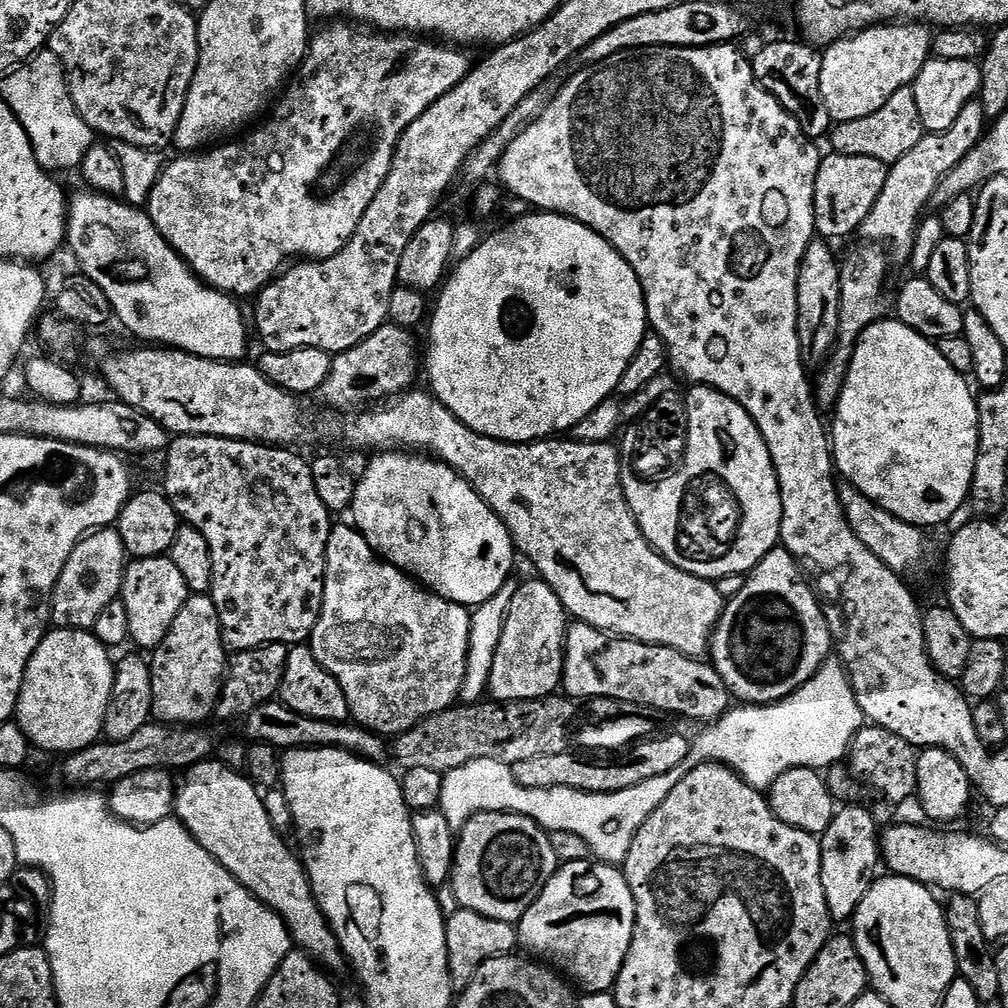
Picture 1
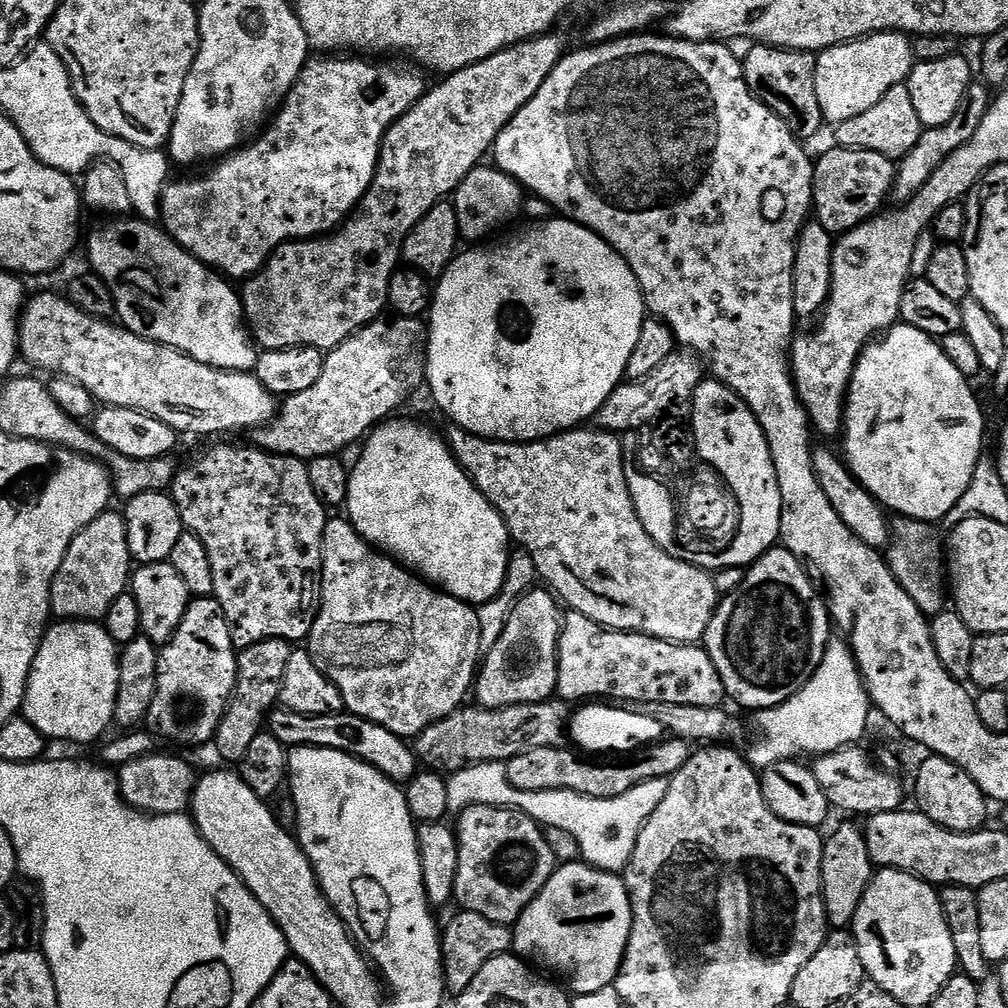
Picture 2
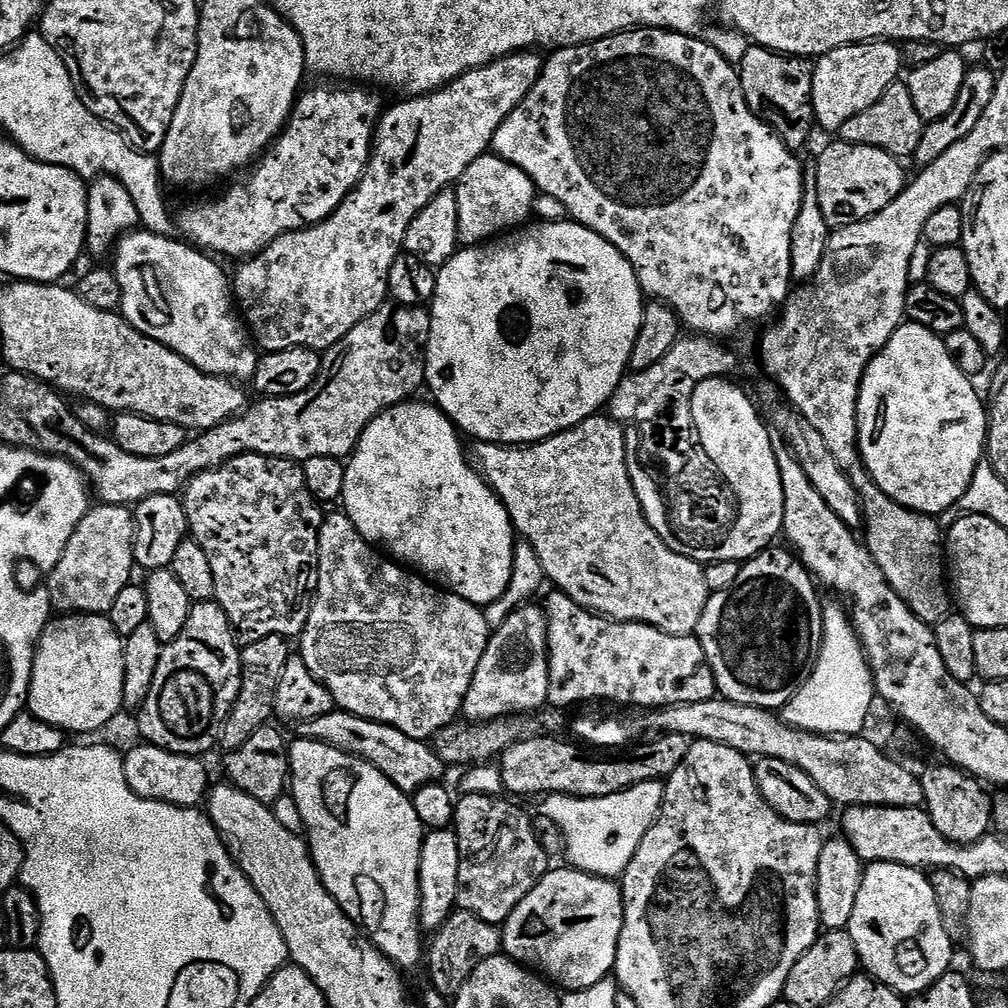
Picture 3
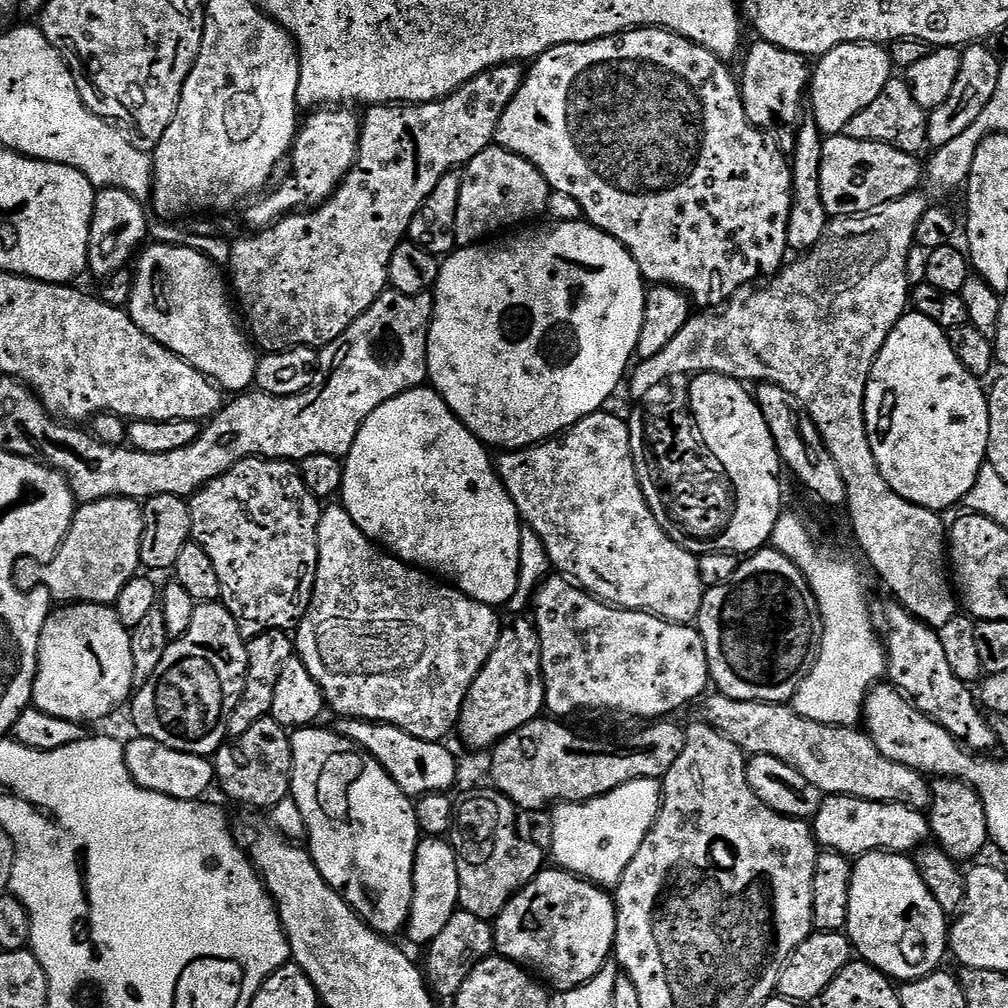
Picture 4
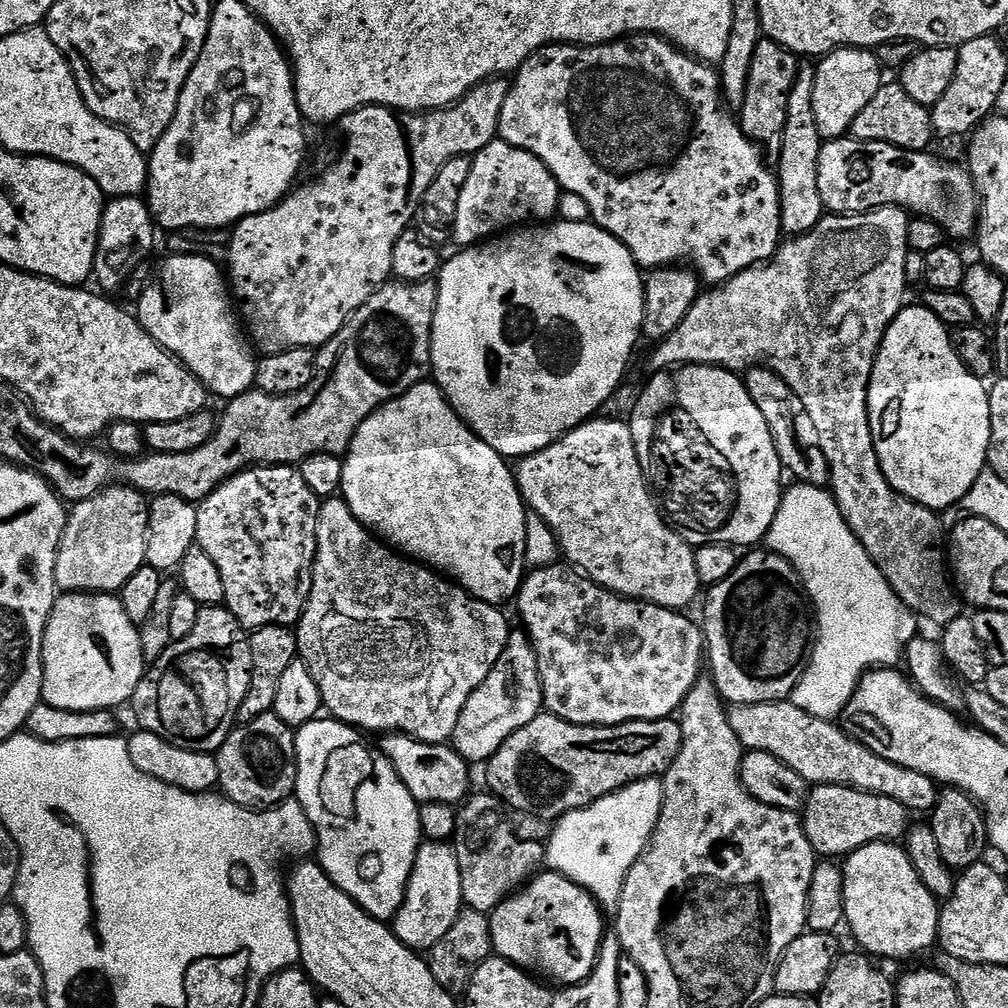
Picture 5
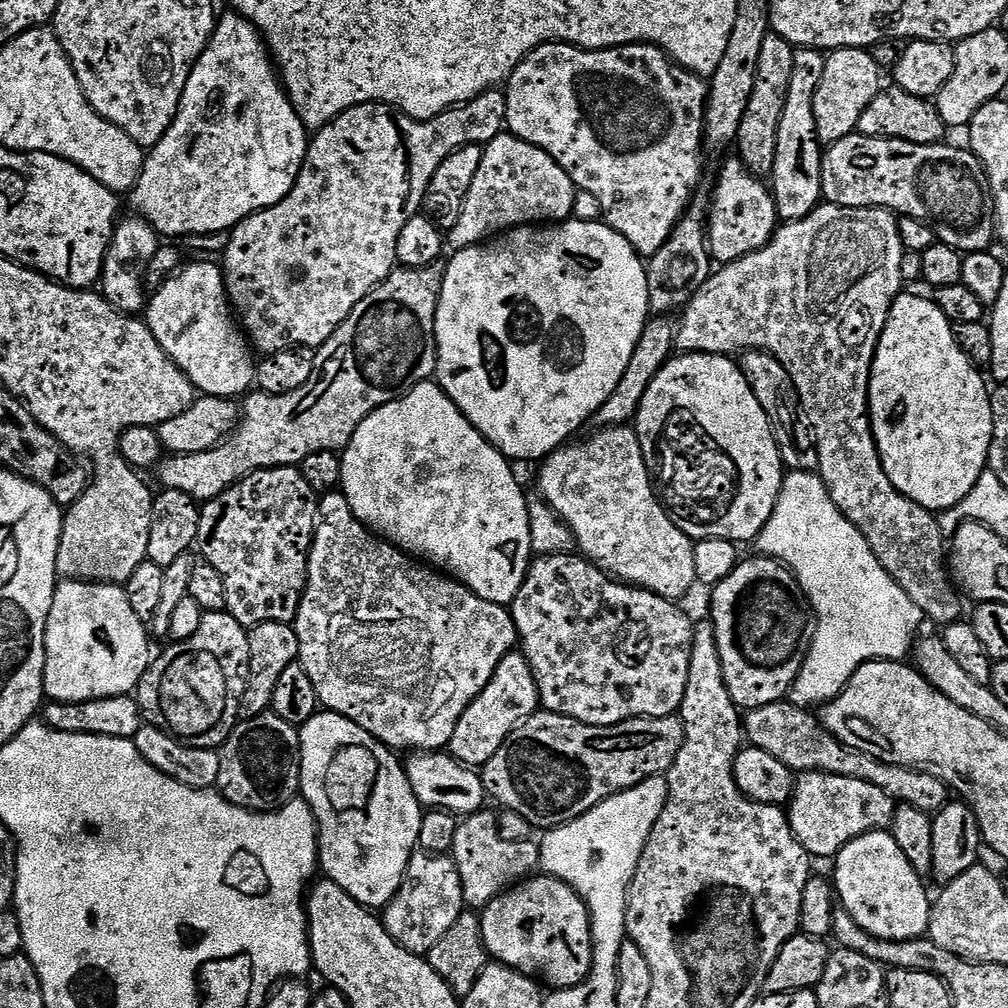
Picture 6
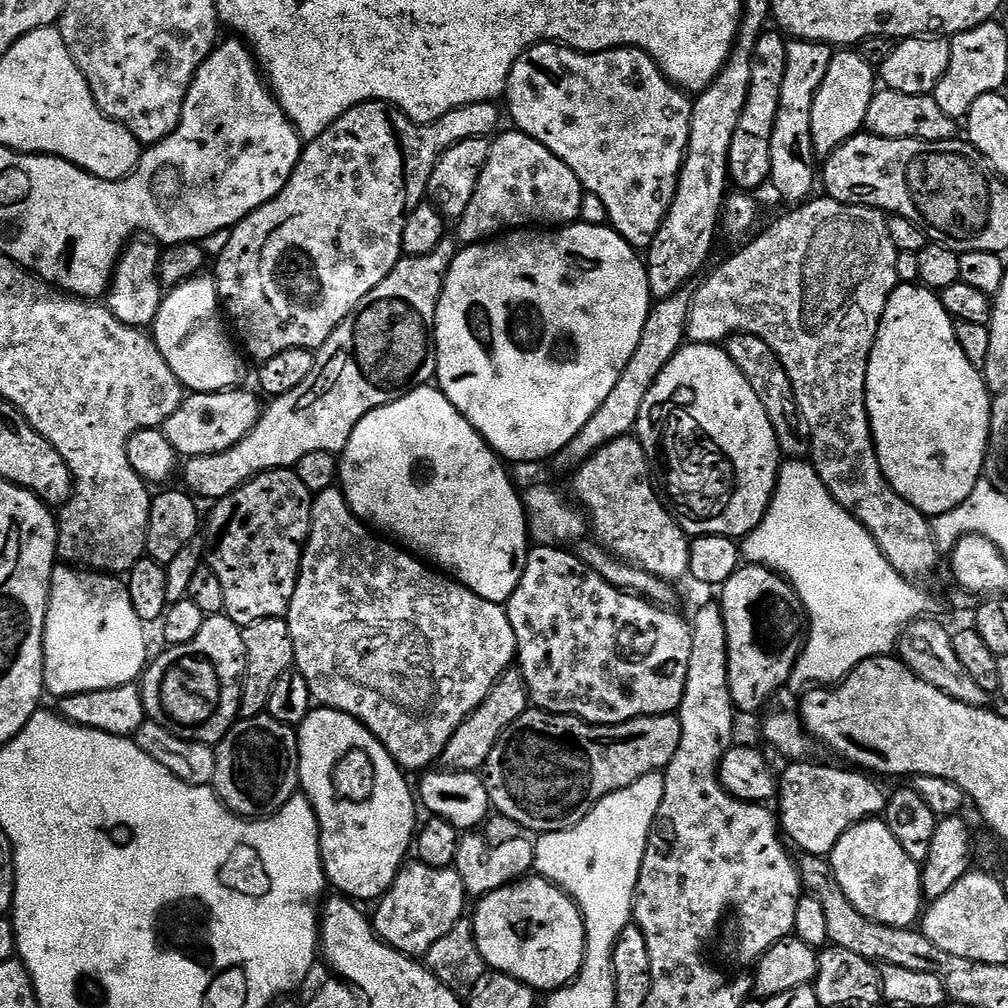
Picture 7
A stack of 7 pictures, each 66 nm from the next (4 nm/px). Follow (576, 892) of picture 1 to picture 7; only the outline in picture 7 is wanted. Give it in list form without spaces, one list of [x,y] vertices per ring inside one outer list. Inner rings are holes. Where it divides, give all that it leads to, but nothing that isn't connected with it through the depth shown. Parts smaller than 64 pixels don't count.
[[[525,878],[479,897],[476,916],[471,917],[478,950],[485,965],[493,972],[502,972],[527,984],[540,994],[551,994],[572,983],[586,955],[584,950],[584,919],[580,907],[555,884],[543,878]]]

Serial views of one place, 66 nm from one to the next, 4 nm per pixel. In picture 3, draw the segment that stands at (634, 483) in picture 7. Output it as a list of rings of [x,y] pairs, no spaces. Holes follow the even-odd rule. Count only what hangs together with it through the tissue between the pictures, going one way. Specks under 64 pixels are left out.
[[[597,414],[586,418],[581,424],[570,430],[559,432],[556,436],[550,437],[549,440],[540,441],[539,444],[513,446],[510,444],[477,443],[475,445],[477,456],[475,456],[475,459],[478,461],[479,471],[484,479],[496,491],[496,496],[508,507],[513,528],[527,543],[532,544],[541,560],[545,577],[551,582],[553,580],[556,583],[553,585],[559,591],[577,600],[584,608],[591,608],[593,612],[607,616],[609,620],[637,620],[639,624],[649,624],[675,636],[691,636],[700,627],[700,619],[706,610],[706,602],[710,595],[706,586],[705,565],[699,564],[696,558],[691,555],[683,556],[676,553],[667,545],[666,540],[663,540],[657,534],[654,526],[650,526],[650,522],[638,502],[634,482],[630,478],[630,470],[628,469],[630,446],[624,437],[625,431],[625,425],[621,424],[619,420],[614,420],[607,414]]]

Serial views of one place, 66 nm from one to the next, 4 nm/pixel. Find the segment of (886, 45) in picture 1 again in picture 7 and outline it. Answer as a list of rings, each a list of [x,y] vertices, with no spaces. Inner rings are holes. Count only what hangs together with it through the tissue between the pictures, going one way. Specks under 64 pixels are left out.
[[[840,50],[833,55],[830,70],[814,98],[812,137],[817,157],[831,156],[867,125],[870,102],[877,91],[877,69],[865,56],[860,55],[859,51]]]

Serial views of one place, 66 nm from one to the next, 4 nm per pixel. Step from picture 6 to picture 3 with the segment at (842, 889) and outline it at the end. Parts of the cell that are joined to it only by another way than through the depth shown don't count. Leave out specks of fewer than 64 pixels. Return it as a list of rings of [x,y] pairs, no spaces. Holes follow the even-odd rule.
[[[894,862],[868,864],[862,878],[862,890],[858,890],[858,903],[854,906],[854,914],[846,930],[850,938],[854,938],[863,971],[905,998],[925,992],[953,967],[954,945],[950,934],[946,934],[942,913],[938,910],[938,898],[934,898],[931,879],[919,868]]]

